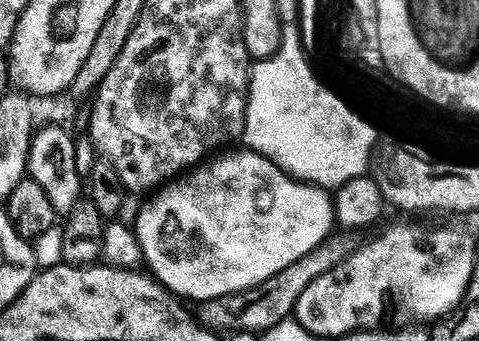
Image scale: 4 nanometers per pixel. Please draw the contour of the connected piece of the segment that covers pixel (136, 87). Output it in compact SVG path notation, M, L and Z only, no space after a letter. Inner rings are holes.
M161 39L147 47L131 67L125 67L125 71L119 71L114 65L94 94L91 141L99 152L98 156L116 169L124 190L131 192L132 189L135 193L143 193L146 189L158 190L184 171L198 166L210 149L218 150L223 147L218 145L244 136L251 83L185 83L185 77L197 77L197 65L197 45L189 43L187 49L177 51L173 45L167 47L165 39Z

